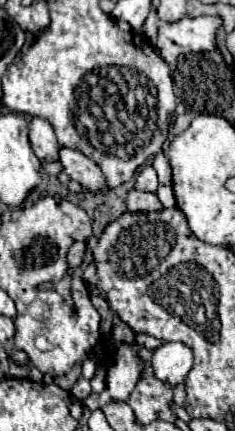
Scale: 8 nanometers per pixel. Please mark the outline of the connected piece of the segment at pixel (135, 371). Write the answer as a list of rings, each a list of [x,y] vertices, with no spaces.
[[[121,344],[115,352],[115,360],[107,370],[105,390],[101,394],[91,394],[83,404],[89,410],[97,410],[113,400],[127,400],[135,382],[139,380],[141,362],[133,356],[129,344]]]

